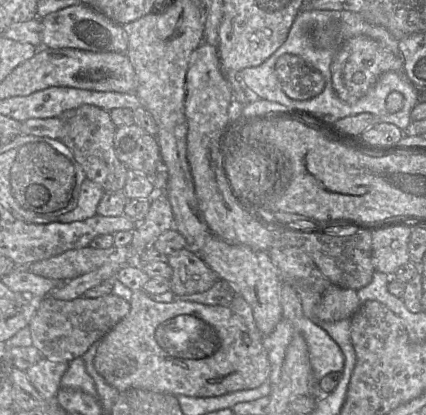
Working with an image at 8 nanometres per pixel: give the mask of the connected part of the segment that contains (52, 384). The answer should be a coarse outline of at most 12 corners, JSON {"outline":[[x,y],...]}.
{"outline":[[42,359],[26,369],[44,399],[56,397],[69,362]]}

